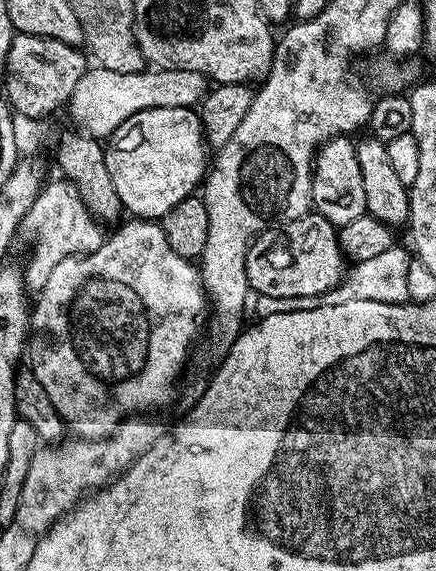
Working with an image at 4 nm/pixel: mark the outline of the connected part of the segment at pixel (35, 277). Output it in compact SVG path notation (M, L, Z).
M66 180L58 181L48 181L44 185L37 200L33 200L33 208L29 208L23 218L22 237L31 241L31 255L27 258L27 266L22 267L23 284L31 292L45 288L45 280L49 280L53 268L57 268L61 260L97 252L105 237L104 227L96 222L89 208L85 208L74 184Z

